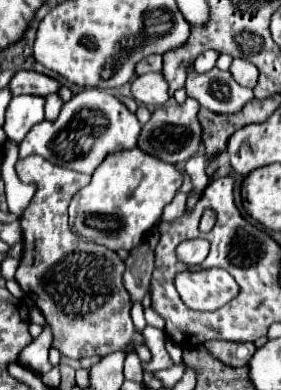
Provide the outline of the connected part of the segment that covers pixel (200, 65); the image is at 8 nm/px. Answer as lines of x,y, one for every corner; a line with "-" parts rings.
202,52
194,61
194,69
198,73
211,70
215,66
218,56
220,56
218,52

